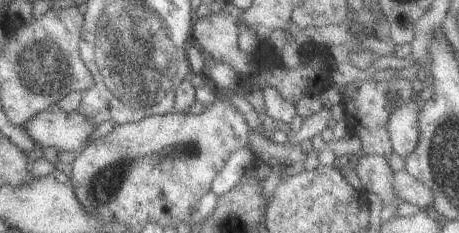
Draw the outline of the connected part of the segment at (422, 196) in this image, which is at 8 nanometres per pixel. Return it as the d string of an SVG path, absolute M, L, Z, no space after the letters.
M405 170L394 173L393 191L401 202L416 205L420 210L431 210L435 203L435 194L431 188Z

